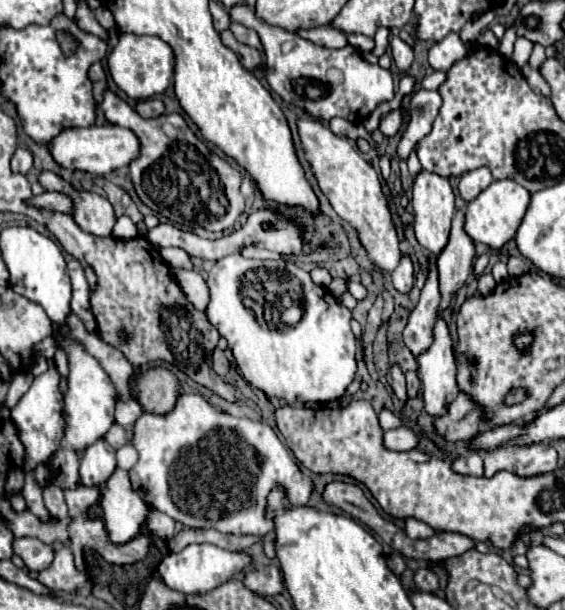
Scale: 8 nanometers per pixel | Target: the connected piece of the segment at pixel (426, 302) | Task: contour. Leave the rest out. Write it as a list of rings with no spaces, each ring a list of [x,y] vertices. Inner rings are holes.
[[[437,256],[429,258],[429,272],[427,282],[421,290],[419,302],[413,308],[409,322],[403,330],[403,340],[407,348],[413,352],[413,356],[425,352],[429,348],[429,342],[433,342],[431,330],[437,316],[439,306],[439,284],[437,284]]]

